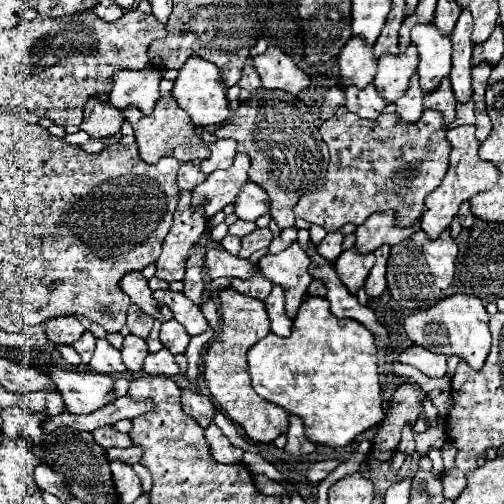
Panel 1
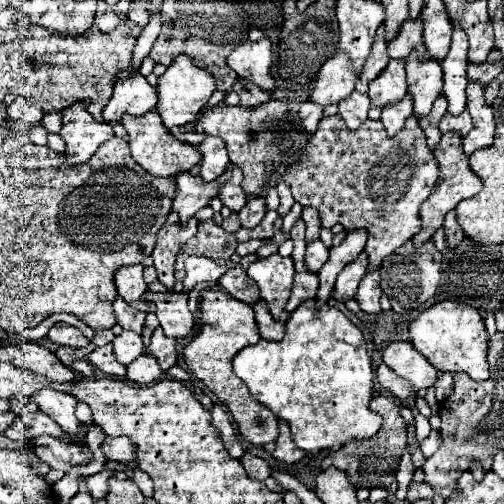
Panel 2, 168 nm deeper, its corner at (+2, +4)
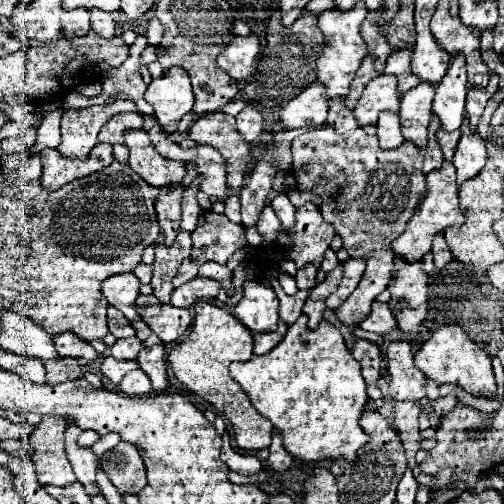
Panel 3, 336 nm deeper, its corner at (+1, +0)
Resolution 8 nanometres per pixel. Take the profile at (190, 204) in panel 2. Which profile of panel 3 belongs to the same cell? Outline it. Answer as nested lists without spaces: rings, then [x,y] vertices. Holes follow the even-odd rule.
[[[183,186],[163,188],[155,200],[155,210],[159,216],[161,232],[165,234],[165,242],[171,244],[177,238],[179,224],[181,224],[181,200],[183,200]]]

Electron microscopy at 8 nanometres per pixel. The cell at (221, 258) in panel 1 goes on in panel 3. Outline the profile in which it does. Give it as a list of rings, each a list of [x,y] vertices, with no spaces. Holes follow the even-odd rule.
[[[195,276],[189,282],[181,284],[171,294],[171,304],[177,308],[191,308],[199,300],[211,300],[217,296],[221,288],[221,282],[215,278],[203,278]]]

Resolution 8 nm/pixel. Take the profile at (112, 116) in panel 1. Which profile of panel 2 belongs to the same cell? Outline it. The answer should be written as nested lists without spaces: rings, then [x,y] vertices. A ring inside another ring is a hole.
[[[78,102],[64,110],[60,136],[66,144],[66,164],[78,166],[90,160],[96,148],[114,136],[114,130],[104,122],[96,122],[86,110],[86,104]]]

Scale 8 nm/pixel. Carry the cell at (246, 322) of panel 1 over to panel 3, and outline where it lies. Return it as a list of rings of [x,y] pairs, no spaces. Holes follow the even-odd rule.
[[[199,300],[195,306],[195,318],[185,338],[171,350],[169,364],[175,376],[195,394],[211,402],[231,422],[237,446],[243,450],[269,448],[273,424],[261,416],[247,400],[243,388],[231,378],[229,364],[233,360],[249,360],[253,356],[253,334],[243,326],[229,310],[215,306],[213,302]]]

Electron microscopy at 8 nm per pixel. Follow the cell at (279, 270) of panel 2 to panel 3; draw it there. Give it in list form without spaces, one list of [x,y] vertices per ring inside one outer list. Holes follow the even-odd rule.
[[[247,280],[243,284],[243,298],[233,314],[251,332],[273,332],[279,322],[279,298],[271,286]]]

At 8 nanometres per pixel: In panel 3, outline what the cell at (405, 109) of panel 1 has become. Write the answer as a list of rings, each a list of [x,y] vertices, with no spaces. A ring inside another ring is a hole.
[[[381,112],[379,120],[377,120],[377,136],[379,136],[379,144],[387,150],[397,148],[405,138],[401,134],[401,122],[399,122],[399,114],[395,112]]]

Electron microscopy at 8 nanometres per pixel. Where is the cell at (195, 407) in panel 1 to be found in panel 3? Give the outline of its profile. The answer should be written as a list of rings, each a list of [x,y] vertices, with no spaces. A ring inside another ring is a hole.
[[[225,432],[223,434],[223,448],[221,448],[221,460],[235,472],[241,472],[241,474],[253,474],[253,472],[259,472],[261,470],[261,462],[251,456],[251,454],[239,454],[231,448],[231,442],[229,442],[229,434]]]

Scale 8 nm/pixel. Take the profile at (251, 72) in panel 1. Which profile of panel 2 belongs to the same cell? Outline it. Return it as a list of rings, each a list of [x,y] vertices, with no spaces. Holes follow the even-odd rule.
[[[238,78],[238,80],[236,80],[234,92],[238,92],[238,96],[240,96],[240,106],[244,106],[244,108],[258,108],[260,104],[264,104],[264,102],[270,100],[268,92],[264,92],[264,90],[258,88],[256,84],[250,84],[250,82],[244,80],[244,78]]]

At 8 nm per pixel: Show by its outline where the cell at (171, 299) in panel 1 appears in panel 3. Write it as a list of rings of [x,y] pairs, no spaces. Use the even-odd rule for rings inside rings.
[[[139,296],[137,312],[149,324],[149,328],[161,338],[163,344],[179,340],[191,326],[189,310],[175,308],[173,304],[161,304],[153,296]]]

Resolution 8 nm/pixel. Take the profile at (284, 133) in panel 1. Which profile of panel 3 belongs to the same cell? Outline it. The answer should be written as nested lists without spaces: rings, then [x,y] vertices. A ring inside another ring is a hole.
[[[209,112],[195,120],[195,124],[189,128],[189,138],[197,144],[211,144],[223,154],[223,158],[227,160],[229,188],[239,190],[243,188],[245,170],[249,170],[253,148],[233,126],[233,116],[223,112]]]

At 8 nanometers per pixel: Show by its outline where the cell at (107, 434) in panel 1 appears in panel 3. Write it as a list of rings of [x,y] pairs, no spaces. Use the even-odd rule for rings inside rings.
[[[119,442],[111,454],[103,456],[101,466],[121,494],[139,492],[147,484],[145,464],[131,442]]]

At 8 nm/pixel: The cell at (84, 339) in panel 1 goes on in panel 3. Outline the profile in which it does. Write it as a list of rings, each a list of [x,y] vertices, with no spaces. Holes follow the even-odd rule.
[[[57,358],[57,360],[47,360],[47,384],[61,384],[67,380],[75,380],[83,376],[83,368],[79,366],[77,358]]]

